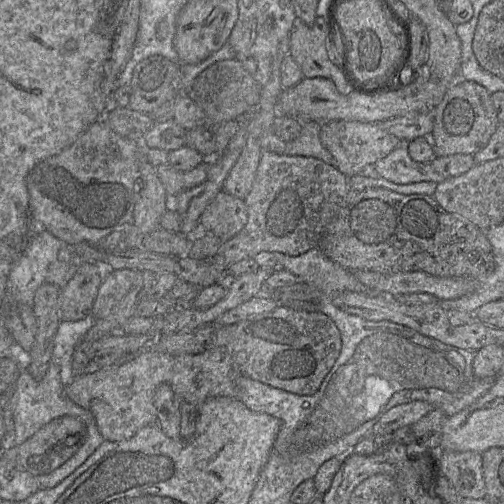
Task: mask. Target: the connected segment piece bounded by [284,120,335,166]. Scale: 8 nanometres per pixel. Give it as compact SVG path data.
M302 120L300 134L288 141L284 154L314 157L335 166L335 159L320 141L321 124L313 120Z

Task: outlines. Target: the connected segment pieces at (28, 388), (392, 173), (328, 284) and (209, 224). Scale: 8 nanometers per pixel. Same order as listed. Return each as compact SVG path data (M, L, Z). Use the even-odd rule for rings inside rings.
M52 356L49 368L41 381L36 381L27 370L21 370L19 377L14 384L11 395L6 400L7 408L10 410L15 425L14 445L19 445L25 440L32 437L43 426L48 424L55 418L62 416L73 416L81 419L87 428L87 436L81 448L64 464L48 474L37 476L40 489L50 489L57 486L70 474L72 474L79 466L81 466L89 456L104 441L100 434L95 419L91 412L80 408L81 406L75 404L69 399L66 393L66 387L62 383L61 371L57 364L52 362Z
M401 143L374 166L381 177L397 184L422 181L441 183L446 179L433 168L431 162L414 161L409 155L407 143Z
M312 248L298 256L276 252L279 268L288 270L300 281L316 287L324 294L340 294L344 291L366 292L365 286L353 271L343 268L328 258L318 248Z
M219 192L200 217L200 231L214 234L222 241L232 239L246 225L245 199Z

